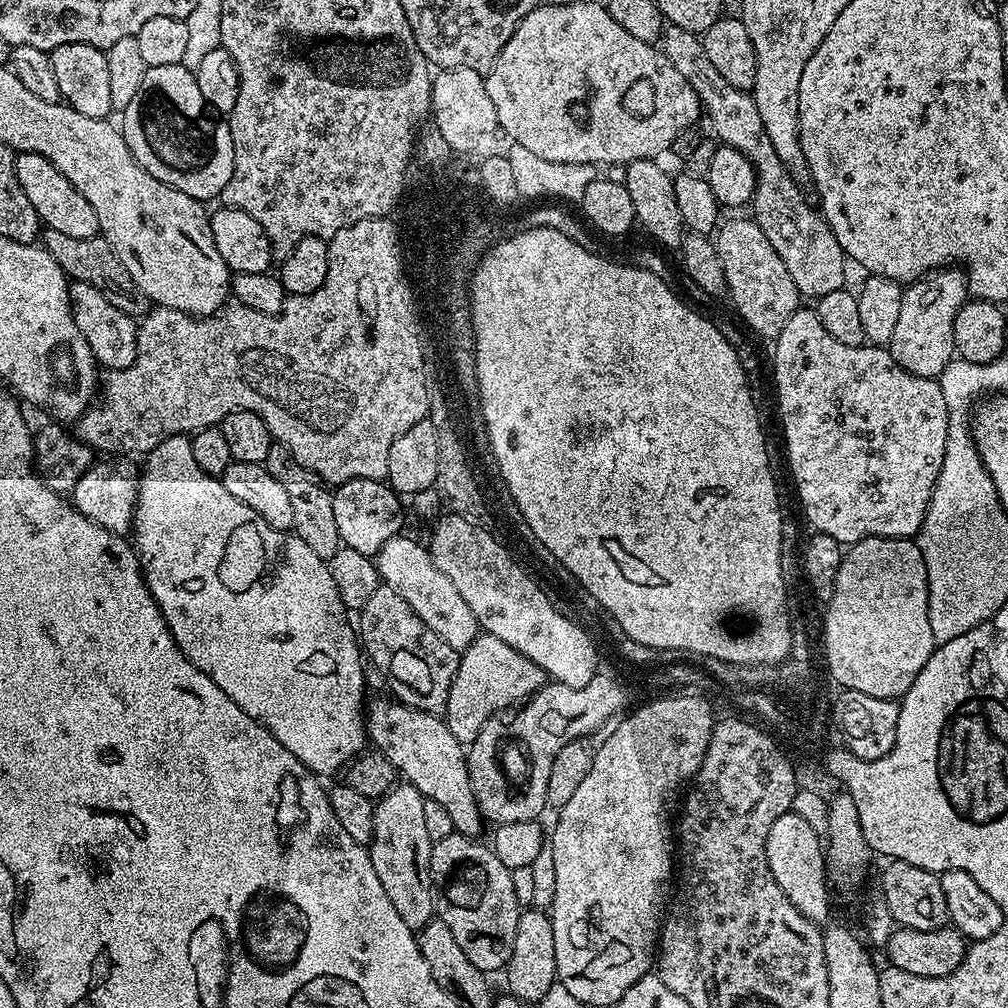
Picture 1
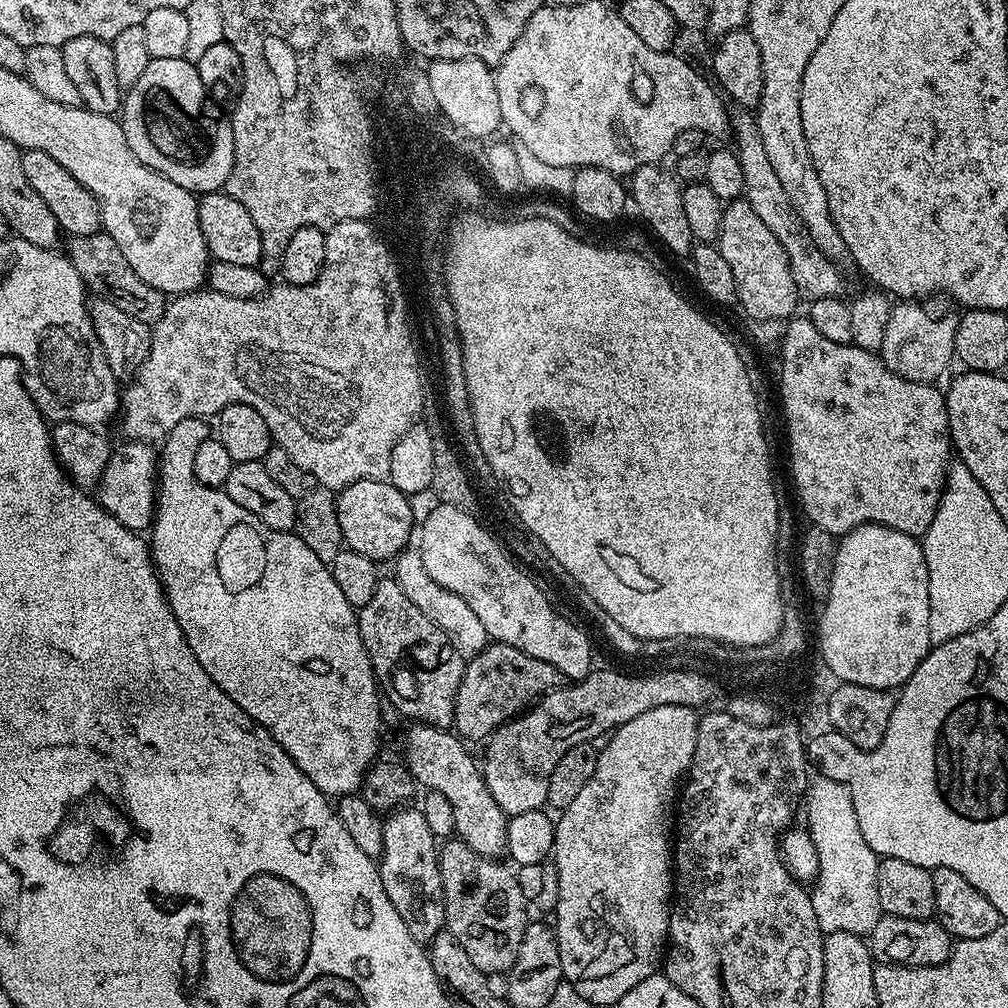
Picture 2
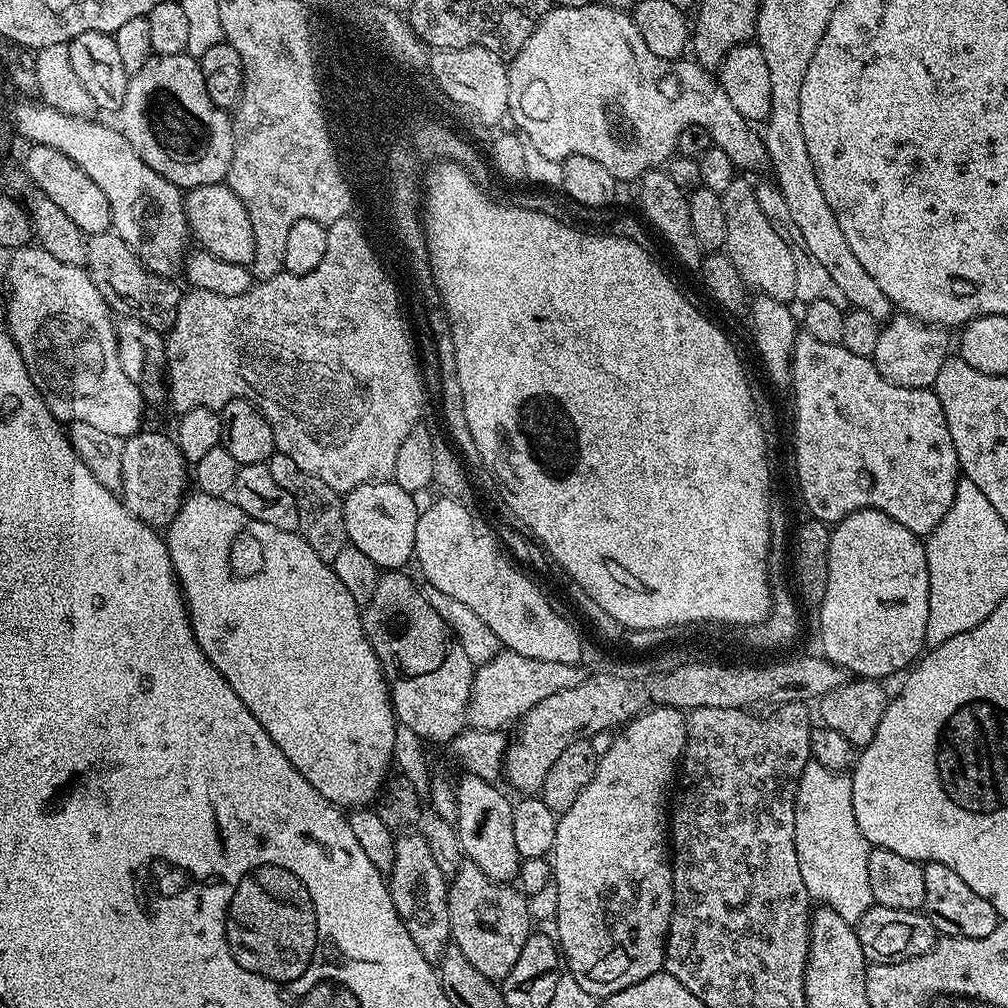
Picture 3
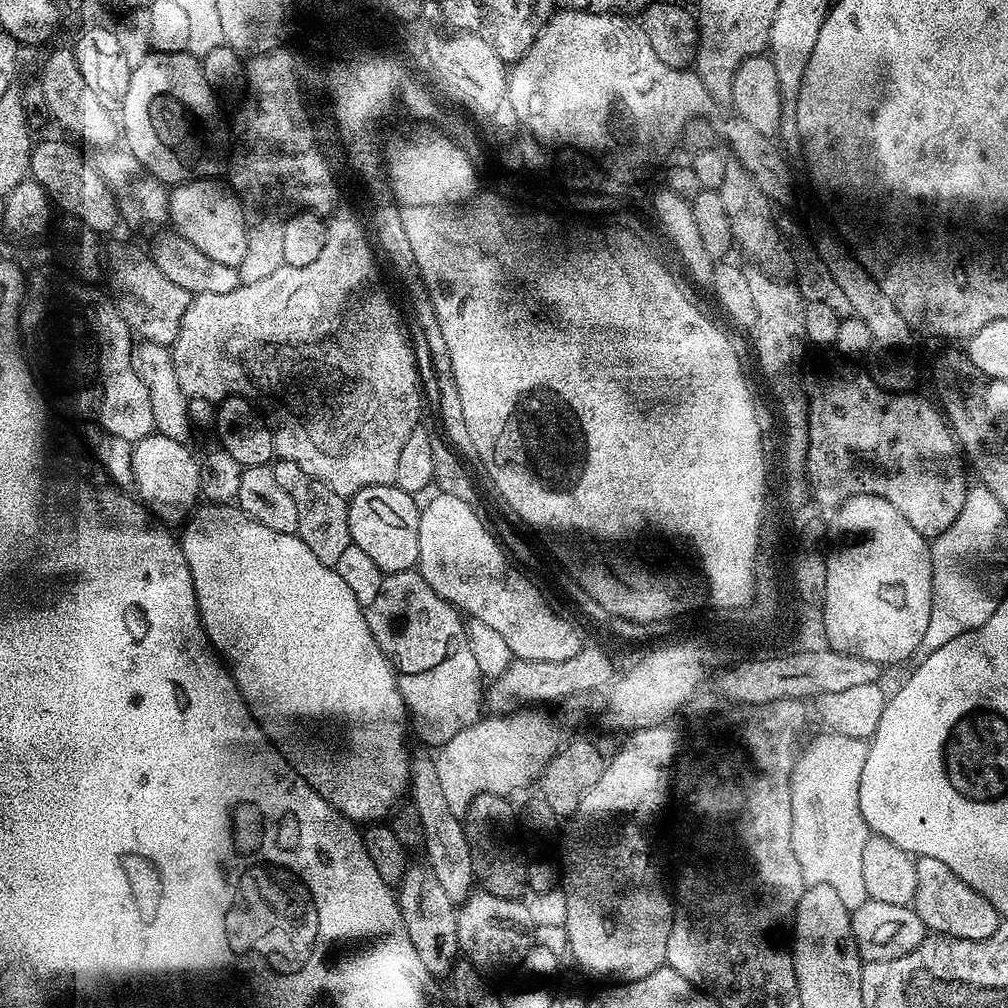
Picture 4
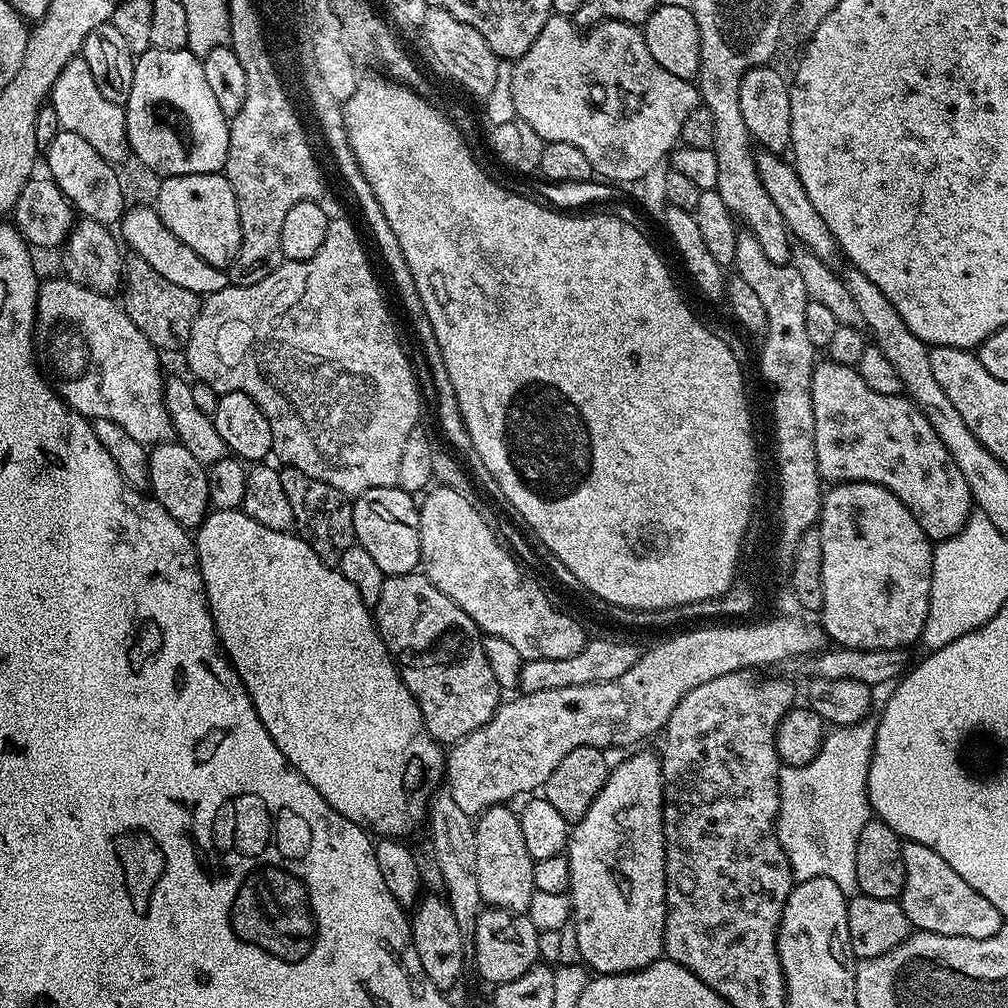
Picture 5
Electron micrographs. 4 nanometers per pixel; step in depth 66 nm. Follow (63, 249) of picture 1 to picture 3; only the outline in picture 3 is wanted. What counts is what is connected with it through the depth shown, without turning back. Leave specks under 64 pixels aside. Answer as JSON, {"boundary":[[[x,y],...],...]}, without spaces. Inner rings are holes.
{"boundary":[[[109,230],[87,237],[84,264],[94,286],[98,286],[98,294],[102,294],[113,313],[121,317],[133,316],[135,320],[157,330],[167,329],[171,325],[176,316],[176,308],[180,305],[181,289],[176,289],[169,277],[159,276],[145,268],[134,250],[122,242],[119,234]]]}

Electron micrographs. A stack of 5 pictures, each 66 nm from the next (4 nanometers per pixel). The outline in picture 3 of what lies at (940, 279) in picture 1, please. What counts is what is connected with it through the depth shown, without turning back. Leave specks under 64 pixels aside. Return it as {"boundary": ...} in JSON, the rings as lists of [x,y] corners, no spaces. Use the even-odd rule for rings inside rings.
{"boundary":[[[896,314],[881,327],[880,337],[870,357],[876,364],[878,374],[894,386],[907,388],[932,388],[938,378],[938,370],[950,359],[949,333],[935,324],[924,324],[912,316]]]}

